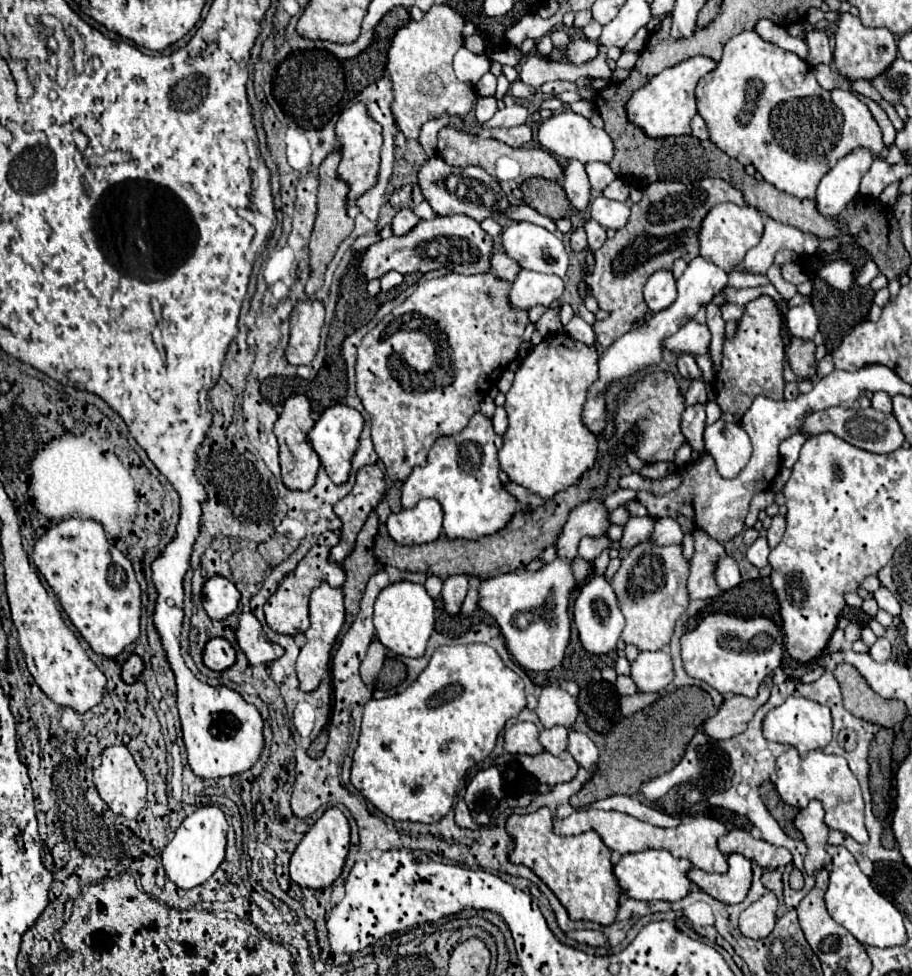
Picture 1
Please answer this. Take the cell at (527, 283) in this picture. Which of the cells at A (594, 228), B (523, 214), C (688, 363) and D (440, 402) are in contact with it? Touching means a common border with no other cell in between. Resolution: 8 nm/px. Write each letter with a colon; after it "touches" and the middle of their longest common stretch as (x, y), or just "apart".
A: apart
B: apart
C: apart
D: touches (509, 304)

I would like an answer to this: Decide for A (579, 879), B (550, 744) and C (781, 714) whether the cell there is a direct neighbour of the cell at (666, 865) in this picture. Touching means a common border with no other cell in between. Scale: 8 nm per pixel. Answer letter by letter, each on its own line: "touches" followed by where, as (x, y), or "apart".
A: touches (616, 879)
B: apart
C: apart

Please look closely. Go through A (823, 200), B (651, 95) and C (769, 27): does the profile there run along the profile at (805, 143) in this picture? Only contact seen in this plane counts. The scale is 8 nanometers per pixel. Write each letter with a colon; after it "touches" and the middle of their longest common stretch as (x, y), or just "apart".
A: touches (837, 162)
B: touches (696, 85)
C: touches (778, 45)

